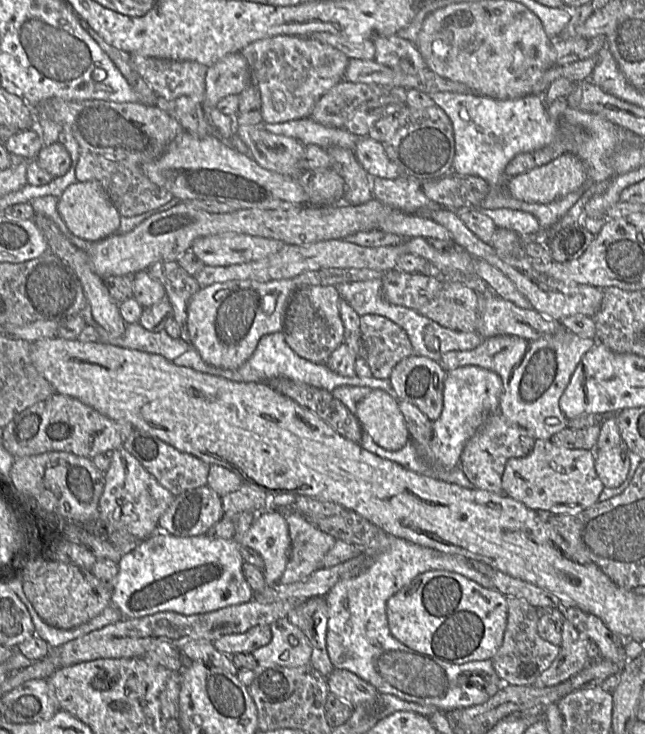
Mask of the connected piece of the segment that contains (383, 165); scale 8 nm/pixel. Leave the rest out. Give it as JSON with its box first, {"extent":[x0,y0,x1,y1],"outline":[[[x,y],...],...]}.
{"extent":[354,135,401,179],"outline":[[[369,135],[358,139],[354,153],[372,178],[396,179],[401,175],[398,166],[386,155],[384,145]]]}

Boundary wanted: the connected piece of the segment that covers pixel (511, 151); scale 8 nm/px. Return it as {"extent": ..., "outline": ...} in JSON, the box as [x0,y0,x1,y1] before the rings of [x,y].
{"extent":[428,92,559,187],"outline":[[[438,92],[434,94],[428,94],[433,100],[434,104],[439,106],[444,112],[447,114],[449,119],[451,120],[454,132],[454,140],[455,140],[455,155],[452,164],[452,172],[454,175],[469,175],[469,176],[477,176],[484,179],[490,187],[505,187],[507,182],[505,182],[505,167],[507,164],[518,154],[533,152],[536,151],[537,148],[545,145],[550,142],[551,139],[555,138],[555,135],[559,129],[559,121],[553,120],[548,113],[548,106],[546,106],[545,101],[543,99],[543,95],[531,94],[522,98],[509,99],[509,100],[497,100],[485,96],[481,96],[478,94],[460,94],[453,92]]]}

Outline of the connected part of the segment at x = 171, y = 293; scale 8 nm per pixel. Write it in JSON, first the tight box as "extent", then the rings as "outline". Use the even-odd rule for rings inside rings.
{"extent":[147,261,201,344],"outline":[[[177,261],[157,262],[147,269],[149,275],[164,287],[166,297],[173,309],[173,319],[181,331],[180,339],[190,344],[188,332],[188,305],[190,299],[201,287]]]}

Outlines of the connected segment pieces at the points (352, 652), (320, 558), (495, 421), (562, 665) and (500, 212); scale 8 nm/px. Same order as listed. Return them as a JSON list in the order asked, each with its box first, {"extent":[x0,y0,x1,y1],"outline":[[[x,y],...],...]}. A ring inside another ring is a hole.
[{"extent":[325,530,501,713],"outline":[[[379,530],[375,540],[362,551],[372,557],[372,564],[360,575],[339,581],[325,595],[327,604],[328,630],[326,646],[329,658],[336,669],[350,671],[373,685],[379,693],[391,694],[400,699],[420,705],[434,706],[439,711],[448,713],[457,709],[467,708],[487,702],[496,695],[501,687],[501,680],[496,674],[491,659],[472,661],[465,664],[453,664],[435,656],[416,652],[401,642],[391,633],[387,620],[386,606],[388,600],[413,579],[422,573],[434,570],[446,570],[458,573],[484,588],[494,588],[489,577],[481,574],[466,564],[468,559],[426,548]],[[486,680],[487,685],[481,683]]]},{"extent":[279,511,336,585],"outline":[[[295,511],[283,514],[288,524],[291,548],[288,563],[279,583],[287,585],[303,581],[323,568],[324,557],[334,546],[336,539]]]},{"extent":[460,411,535,494],"outline":[[[498,411],[490,415],[467,441],[461,454],[460,467],[473,488],[500,494],[507,461],[527,456],[532,451],[535,441],[525,428],[510,422]]]},{"extent":[536,621,591,687],"outline":[[[564,621],[560,652],[552,664],[536,680],[537,687],[550,687],[579,673],[589,663],[587,647],[591,641],[569,621]]]},{"extent":[483,208,540,239],"outline":[[[507,208],[483,210],[493,220],[497,228],[506,228],[515,231],[520,237],[533,239],[540,231],[540,224],[530,213]]]}]

